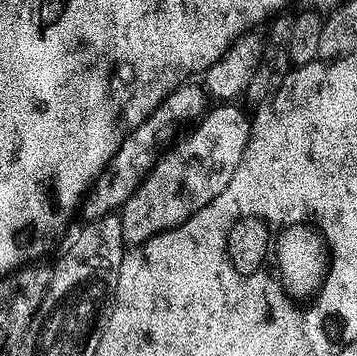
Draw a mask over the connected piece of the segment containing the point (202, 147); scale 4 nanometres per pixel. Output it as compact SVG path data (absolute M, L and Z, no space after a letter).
M239 105L212 106L190 128L192 131L188 135L180 134L160 154L133 197L129 197L118 212L124 244L144 243L157 233L181 225L193 217L197 209L205 209L205 205L209 205L209 201L229 185L233 173L237 173L237 165L241 165L251 132L248 112L235 106Z

